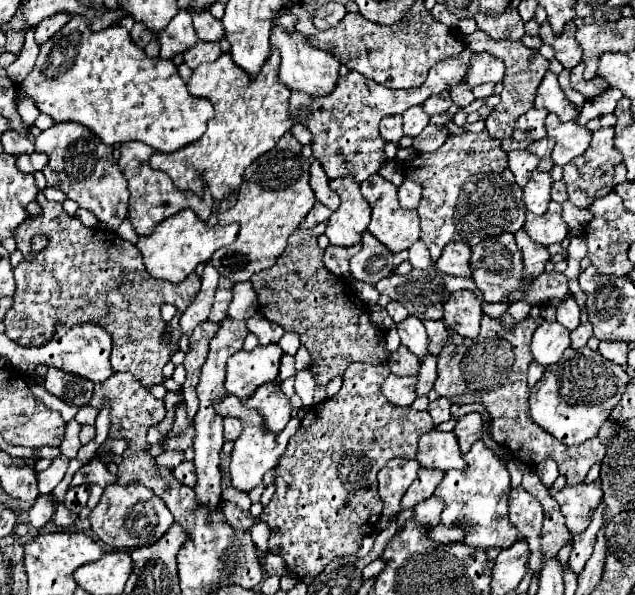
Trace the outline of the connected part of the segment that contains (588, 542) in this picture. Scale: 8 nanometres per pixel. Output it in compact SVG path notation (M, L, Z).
M600 502L598 504L598 508L594 510L594 514L592 514L592 522L588 524L588 528L584 530L584 532L580 532L580 534L574 534L574 548L572 548L572 552L570 552L570 560L568 560L568 566L576 572L576 574L580 574L582 572L582 568L584 568L584 564L586 564L586 560L590 558L590 554L592 554L592 548L594 548L594 544L596 544L596 534L598 534L598 530L602 528L602 520L604 520L604 512L606 512L606 502Z

